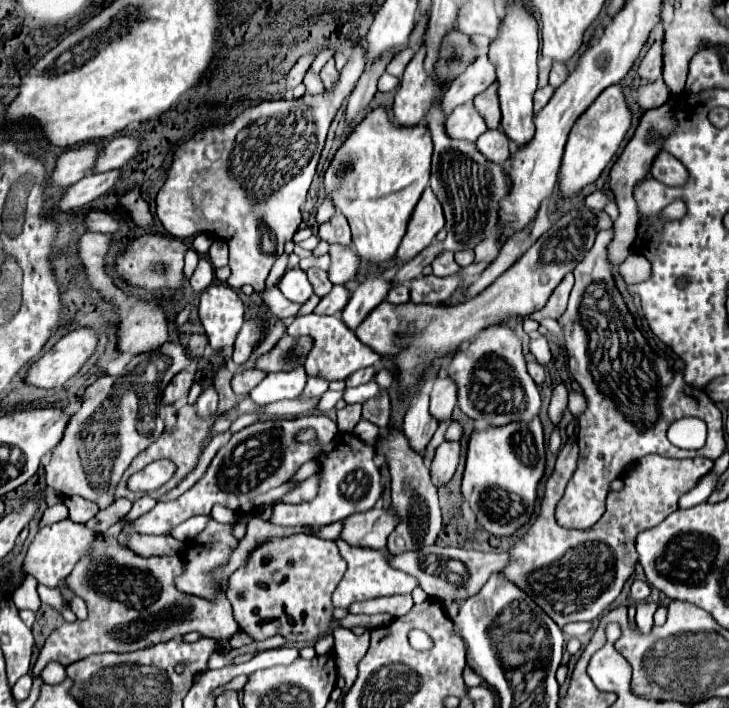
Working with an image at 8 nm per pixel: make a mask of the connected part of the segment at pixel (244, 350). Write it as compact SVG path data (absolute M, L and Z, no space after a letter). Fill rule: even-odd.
M248 320L244 322L238 338L236 338L236 344L234 344L234 362L236 364L244 364L252 350L254 350L254 344L262 338L262 326L256 322L256 320Z

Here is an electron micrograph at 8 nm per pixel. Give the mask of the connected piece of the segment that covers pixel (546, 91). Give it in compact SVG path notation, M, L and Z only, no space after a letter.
M546 86L546 88L540 88L536 94L534 94L534 112L540 112L544 108L544 104L548 104L548 100L552 98L554 94L554 88L552 86Z

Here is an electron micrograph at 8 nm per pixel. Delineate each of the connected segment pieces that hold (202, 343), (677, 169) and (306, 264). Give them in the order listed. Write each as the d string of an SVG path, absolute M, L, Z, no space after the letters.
M192 334L192 336L190 336L190 342L188 342L188 352L190 352L192 356L200 358L202 352L204 352L204 348L206 348L206 344L208 344L206 334Z
M662 150L660 156L656 156L650 174L666 186L684 186L688 182L688 170L684 168L684 164L666 150Z
M324 254L324 256L310 256L310 258L306 258L306 260L300 262L300 268L302 268L302 270L306 270L306 268L310 268L310 266L328 270L328 268L330 268L330 256L328 256L328 254Z

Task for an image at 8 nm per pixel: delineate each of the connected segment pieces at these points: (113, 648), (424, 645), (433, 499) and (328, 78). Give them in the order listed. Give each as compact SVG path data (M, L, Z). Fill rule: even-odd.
M252 516L246 528L246 536L238 542L238 546L232 550L230 560L222 566L212 570L212 578L214 578L214 588L216 588L216 598L208 600L208 598L200 598L200 596L192 596L192 594L184 594L176 588L176 576L180 576L180 572L184 572L184 558L180 556L154 556L154 558L140 558L136 556L130 548L120 546L116 542L114 536L106 536L106 534L98 534L96 536L96 544L92 544L92 550L80 558L80 562L76 564L76 568L72 570L72 574L66 578L66 584L74 590L76 596L84 598L88 604L88 618L86 620L76 620L76 622L65 622L58 629L46 638L44 648L40 650L40 656L34 664L34 676L40 676L42 668L50 662L56 660L64 666L82 660L86 656L92 654L104 654L104 652L114 652L114 654L126 654L126 652L136 652L136 650L144 650L148 646L154 646L158 642L168 642L172 638L182 638L188 632L200 632L206 638L214 638L214 640L230 640L240 628L232 616L232 608L228 598L224 596L224 588L226 588L226 580L230 578L232 572L236 572L242 564L248 562L248 556L254 552L254 548L258 548L260 544L264 544L268 538L286 538L292 534L308 534L312 536L314 532L304 528L304 526L296 526L296 528L282 528L282 526L274 526L266 520L262 520L260 516Z
M414 630L412 634L408 634L408 640L412 642L412 648L418 648L418 650L428 650L432 648L432 640L426 632L420 632L420 630Z
M388 432L386 438L378 442L378 454L382 454L388 462L392 474L392 506L400 514L402 522L388 536L388 552L404 554L414 552L422 546L432 546L442 530L442 512L438 506L438 490L430 480L430 470L424 466L424 460L418 452L414 452L402 432Z
M330 58L330 60L326 62L326 66L322 68L322 72L320 72L320 78L322 78L322 82L324 82L326 88L334 88L338 76L340 76L340 72L338 72L336 66L334 66L334 58Z

